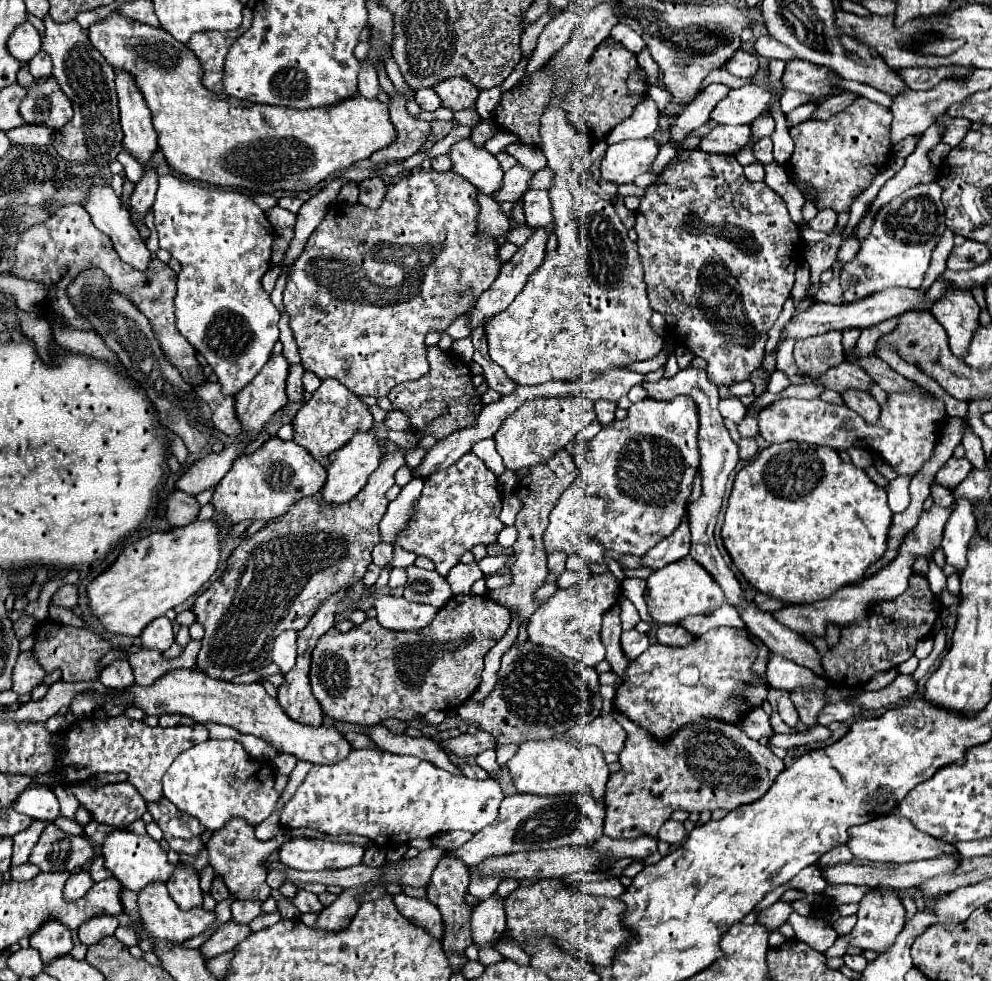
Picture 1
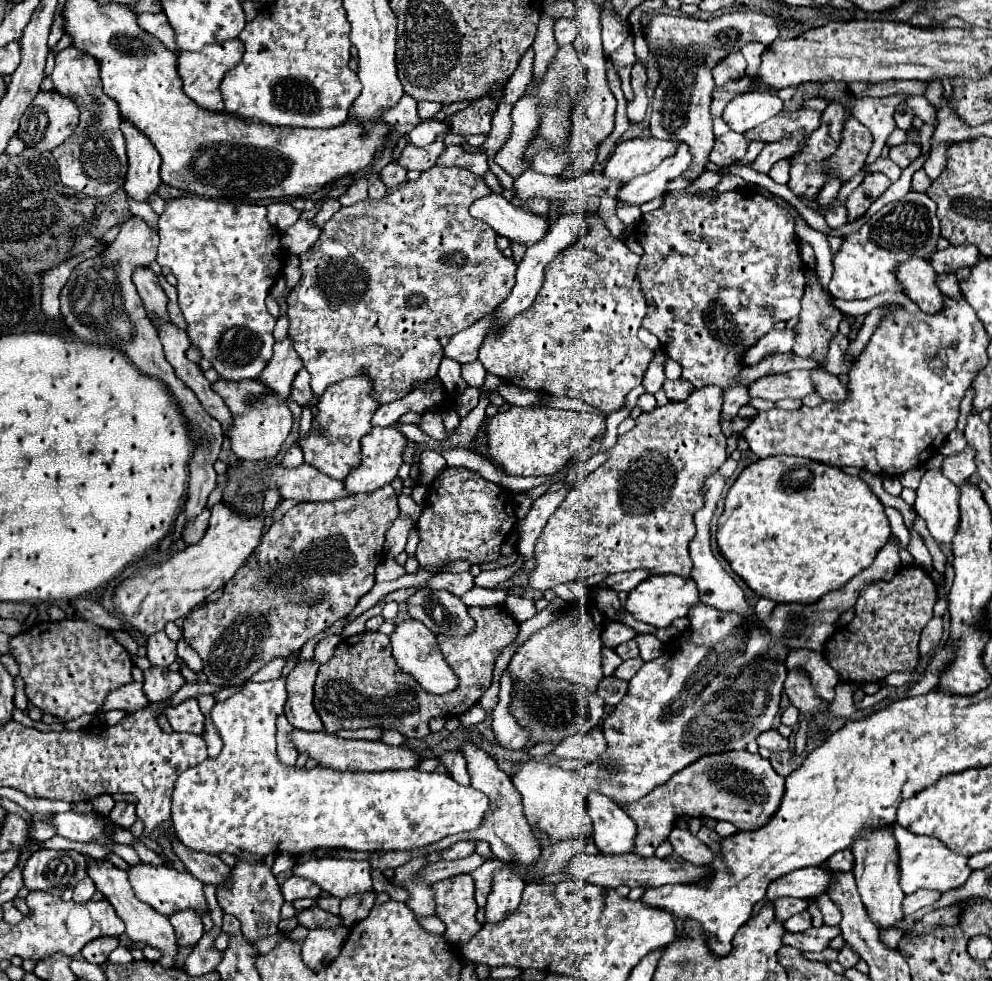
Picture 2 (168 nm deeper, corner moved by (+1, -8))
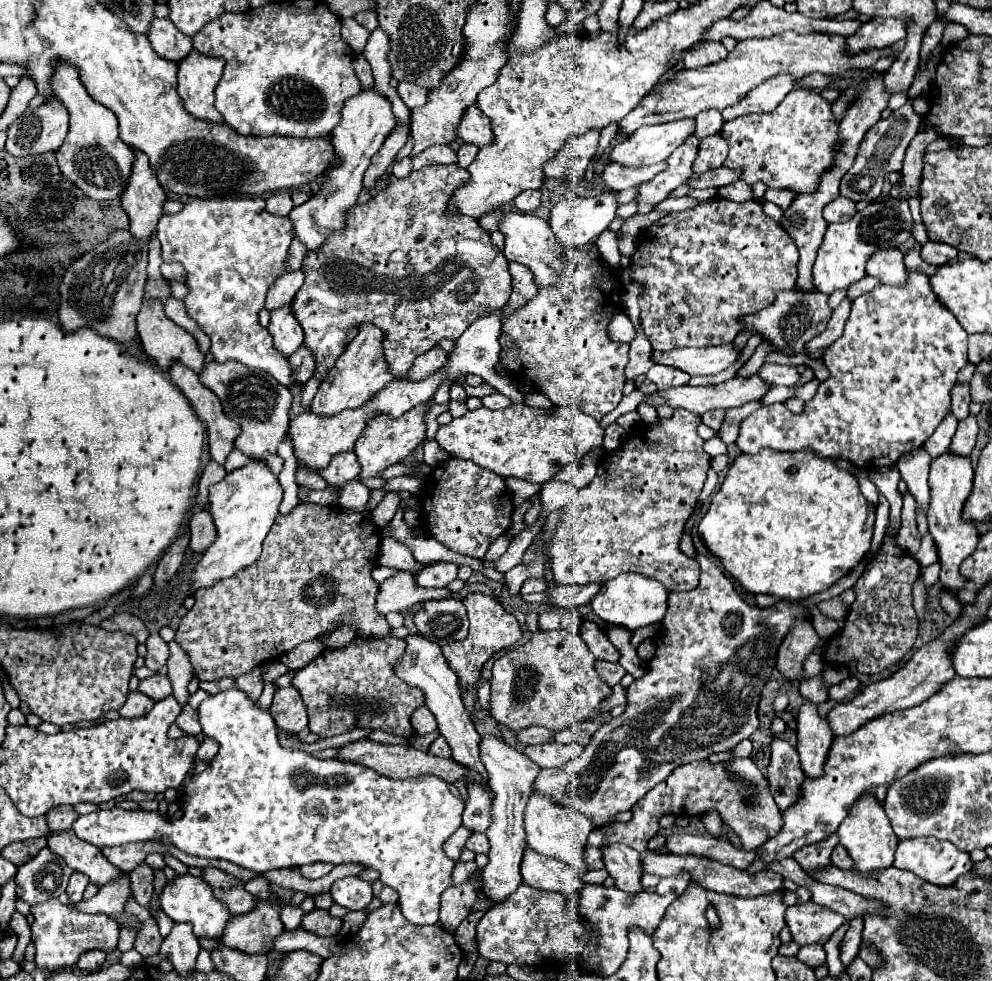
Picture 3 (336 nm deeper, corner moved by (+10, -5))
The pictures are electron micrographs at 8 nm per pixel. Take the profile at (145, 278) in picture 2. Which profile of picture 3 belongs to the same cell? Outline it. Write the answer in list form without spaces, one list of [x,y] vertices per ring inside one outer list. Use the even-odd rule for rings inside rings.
[[[146,298],[142,302],[142,308],[136,316],[136,324],[138,324],[138,334],[142,340],[142,348],[144,352],[162,368],[166,370],[170,362],[178,360],[184,366],[188,366],[194,372],[200,372],[204,368],[204,356],[198,350],[198,344],[194,340],[192,334],[188,334],[184,328],[180,328],[178,324],[174,324],[170,318],[166,318],[164,314],[164,306],[158,298]]]

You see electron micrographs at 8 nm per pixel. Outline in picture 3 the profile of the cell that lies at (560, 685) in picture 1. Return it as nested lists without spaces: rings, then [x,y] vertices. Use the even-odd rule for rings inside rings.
[[[616,684],[616,686],[612,688],[612,694],[610,694],[608,698],[604,698],[604,706],[600,706],[600,710],[602,710],[602,712],[610,712],[614,706],[624,706],[624,700],[626,700],[626,696],[624,696],[624,686]]]

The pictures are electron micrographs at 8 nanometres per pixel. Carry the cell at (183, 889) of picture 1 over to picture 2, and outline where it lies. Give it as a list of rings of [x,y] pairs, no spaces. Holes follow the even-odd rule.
[[[181,911],[169,917],[171,925],[175,927],[175,937],[179,947],[195,947],[197,941],[203,937],[203,923],[201,917],[193,911]]]

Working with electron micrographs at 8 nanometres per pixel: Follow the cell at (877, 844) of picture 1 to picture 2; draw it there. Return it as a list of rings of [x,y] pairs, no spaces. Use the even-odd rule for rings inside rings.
[[[899,825],[893,827],[897,845],[899,845],[899,867],[901,867],[901,887],[903,891],[915,893],[917,889],[937,889],[937,891],[949,891],[955,887],[965,885],[965,881],[971,875],[971,867],[967,863],[967,859],[959,853],[953,853],[945,843],[937,841],[935,837],[921,837],[921,835],[913,835],[907,829],[901,829]]]

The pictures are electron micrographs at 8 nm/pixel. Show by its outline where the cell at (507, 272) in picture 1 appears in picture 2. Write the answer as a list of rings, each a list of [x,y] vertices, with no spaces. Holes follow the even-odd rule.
[[[489,313],[487,317],[477,321],[477,325],[471,325],[469,329],[453,335],[451,341],[447,343],[447,347],[443,349],[443,355],[461,363],[461,365],[475,361],[479,347],[483,343],[483,337],[485,337],[485,329],[489,329],[487,327],[489,321],[493,321],[493,313]]]

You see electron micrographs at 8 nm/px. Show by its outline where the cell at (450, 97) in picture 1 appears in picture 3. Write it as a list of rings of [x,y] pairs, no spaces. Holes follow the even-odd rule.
[[[474,104],[464,112],[464,118],[460,120],[458,126],[458,136],[464,142],[476,144],[478,148],[486,146],[492,142],[492,130],[490,130],[490,120],[486,118],[486,114]]]

